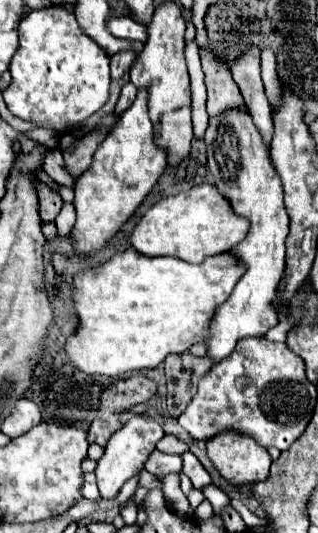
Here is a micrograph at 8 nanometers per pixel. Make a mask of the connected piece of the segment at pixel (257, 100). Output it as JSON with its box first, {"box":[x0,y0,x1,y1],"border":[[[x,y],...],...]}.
{"box":[231,47,273,143],"border":[[[249,47],[249,51],[245,51],[245,55],[241,55],[241,59],[237,59],[237,63],[231,65],[231,73],[241,89],[241,95],[251,111],[253,121],[257,123],[265,141],[269,143],[273,135],[273,121],[271,121],[271,107],[265,97],[261,81],[261,63],[257,47]]]}

